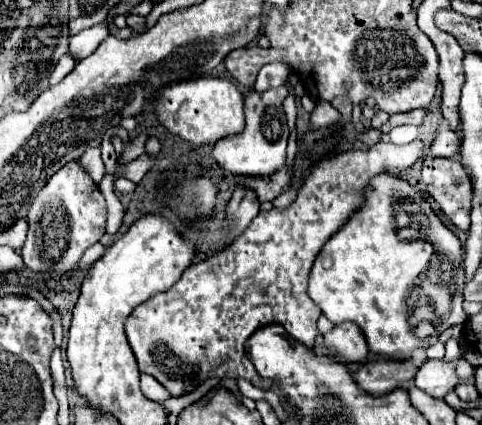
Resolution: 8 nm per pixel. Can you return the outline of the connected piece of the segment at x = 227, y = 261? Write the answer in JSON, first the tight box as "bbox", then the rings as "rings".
{"bbox":[125,139,423,397],"rings":[[[415,139],[409,145],[377,143],[369,149],[347,151],[331,159],[323,159],[311,167],[309,177],[297,191],[295,201],[285,209],[259,211],[259,215],[249,223],[249,227],[227,247],[223,253],[209,257],[205,261],[193,263],[185,269],[181,279],[167,291],[155,293],[145,303],[133,309],[125,321],[125,333],[131,351],[139,363],[139,371],[155,377],[163,387],[171,391],[173,397],[185,395],[201,385],[209,377],[245,377],[263,389],[271,389],[271,383],[261,379],[255,369],[251,369],[251,359],[245,351],[245,341],[263,325],[281,323],[285,331],[303,343],[305,347],[315,347],[317,319],[321,309],[307,295],[307,279],[311,265],[327,243],[327,239],[349,219],[353,211],[363,203],[363,189],[373,175],[383,171],[399,175],[409,169],[423,155],[423,141]]]}

